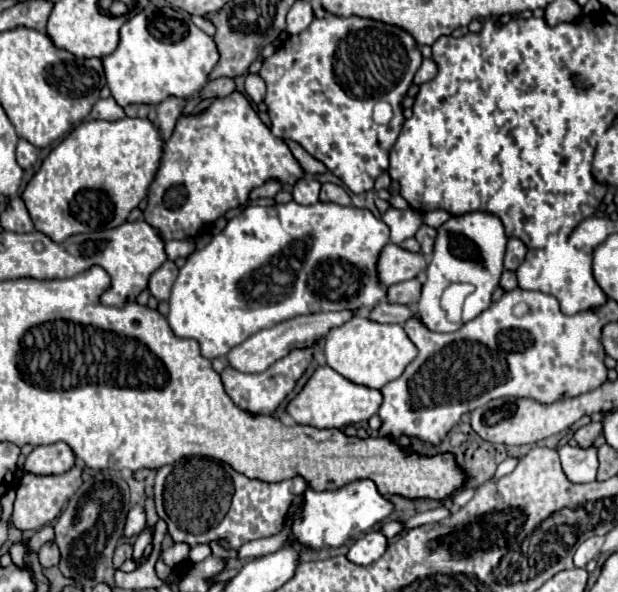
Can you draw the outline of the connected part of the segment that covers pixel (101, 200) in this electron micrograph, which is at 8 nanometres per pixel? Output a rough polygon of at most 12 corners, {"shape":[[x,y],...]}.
{"shape":[[146,118],[80,122],[22,192],[54,242],[120,226],[162,144]]}

